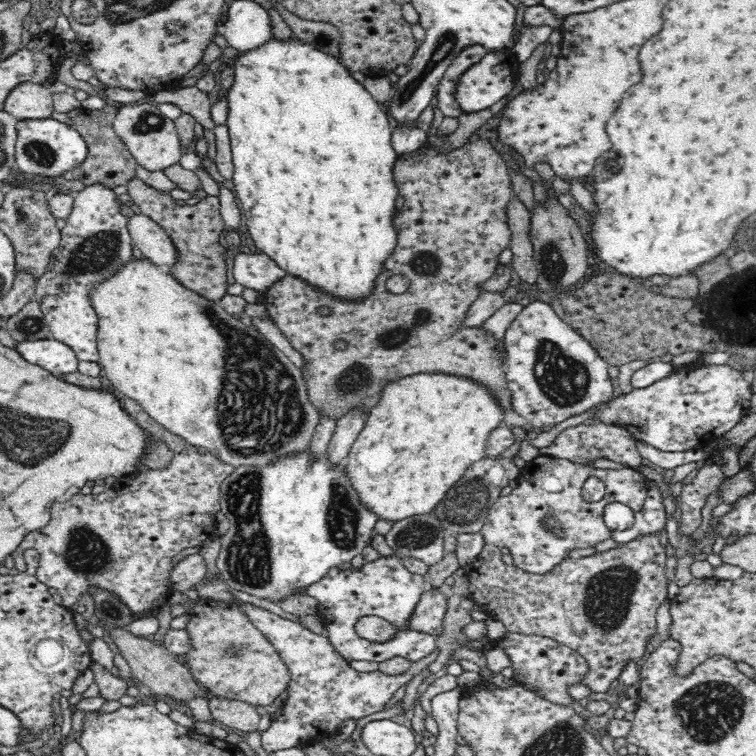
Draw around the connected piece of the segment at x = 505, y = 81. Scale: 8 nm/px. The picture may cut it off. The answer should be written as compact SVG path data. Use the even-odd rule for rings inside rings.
M507 48L498 50L498 52L489 51L480 62L476 62L468 70L464 70L453 90L453 97L464 114L474 114L480 110L486 110L490 106L495 106L500 99L512 94L518 78L519 64L513 49Z

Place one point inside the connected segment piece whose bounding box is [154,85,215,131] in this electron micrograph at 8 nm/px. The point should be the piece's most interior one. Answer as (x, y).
(190, 100)

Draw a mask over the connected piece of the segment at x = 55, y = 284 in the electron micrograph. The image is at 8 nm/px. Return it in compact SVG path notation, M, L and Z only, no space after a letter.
M106 184L86 185L81 192L73 194L72 197L72 210L64 219L66 225L61 230L60 244L52 250L52 254L48 258L49 264L46 272L40 276L35 284L33 299L39 303L52 338L70 346L80 361L98 362L98 317L96 317L94 309L89 303L87 294L94 283L114 274L132 256L130 243L133 240L127 229L128 219L120 211L121 201L118 200L118 195Z

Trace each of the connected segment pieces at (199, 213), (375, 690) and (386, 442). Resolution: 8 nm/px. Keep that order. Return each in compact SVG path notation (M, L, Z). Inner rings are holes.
M137 177L132 178L126 187L127 193L139 206L141 213L157 222L170 235L176 249L180 251L178 264L169 268L170 273L186 288L210 300L220 301L226 296L229 284L224 251L227 247L222 243L222 235L227 229L225 220L221 217L219 198L208 196L195 205L184 206L178 205L170 193L155 190Z
M240 602L236 606L242 611L252 623L275 647L279 652L279 656L288 666L291 673L290 682L288 684L288 700L284 703L284 709L280 718L271 722L271 725L261 732L261 749L266 752L275 750L284 750L290 747L302 747L308 743L320 742L326 737L333 736L336 732L340 721L345 718L359 719L374 712L383 710L383 706L390 700L390 697L400 690L407 682L420 675L428 664L432 664L438 658L437 650L434 650L431 656L424 658L418 662L411 662L410 668L402 674L386 674L380 670L376 672L356 672L353 670L348 661L339 657L340 654L334 653L334 647L330 645L328 639L321 635L312 633L299 625L298 622L290 619L282 618L264 608L257 608L248 602Z
M427 372L386 381L381 386L379 401L369 410L366 424L350 448L345 466L362 503L372 509L378 519L398 522L413 514L432 511L473 462L487 457L488 437L492 430L503 425L502 420L504 407L498 403L494 391L470 377Z

